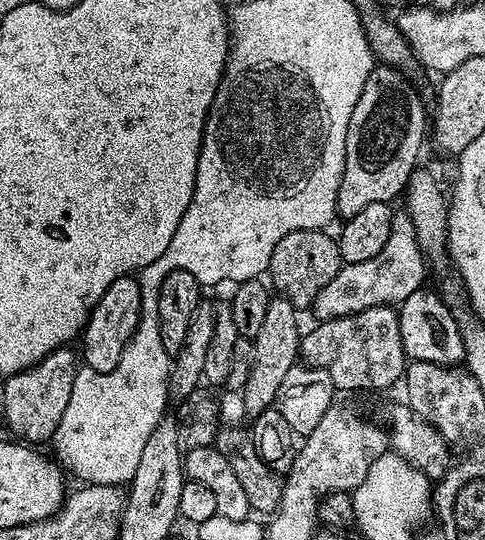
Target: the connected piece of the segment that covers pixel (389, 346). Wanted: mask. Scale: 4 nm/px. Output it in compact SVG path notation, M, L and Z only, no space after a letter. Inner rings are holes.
M375 306L315 324L317 326L300 339L300 358L316 370L326 371L337 391L384 390L403 379L406 359L402 332L398 332L398 313L393 307Z

